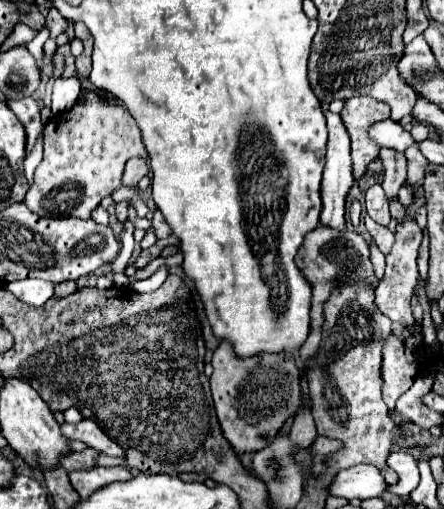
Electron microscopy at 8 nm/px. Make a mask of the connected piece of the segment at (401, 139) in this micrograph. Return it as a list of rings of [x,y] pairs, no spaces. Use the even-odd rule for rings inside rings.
[[[383,120],[379,126],[371,126],[371,138],[375,138],[381,148],[393,148],[397,152],[405,152],[413,144],[411,134],[403,130],[401,124],[391,120]]]

